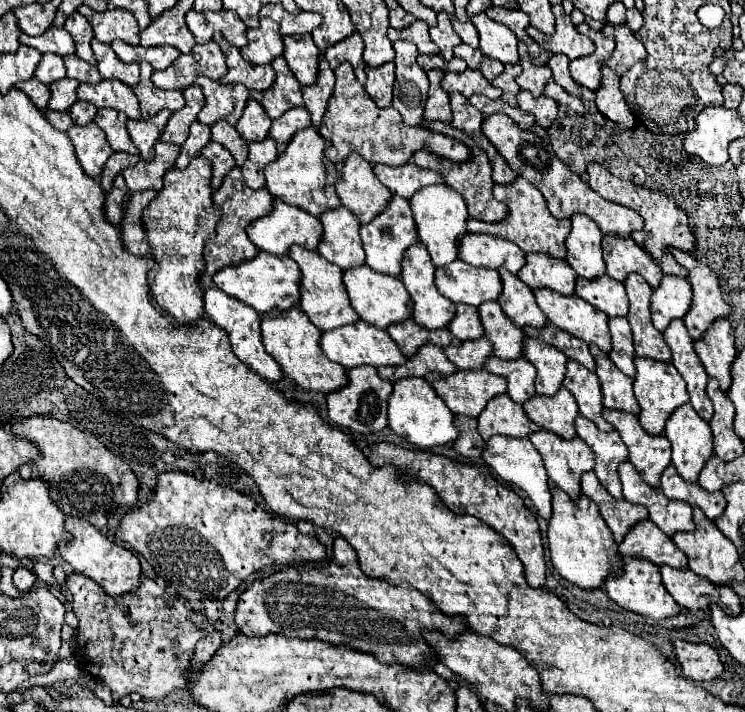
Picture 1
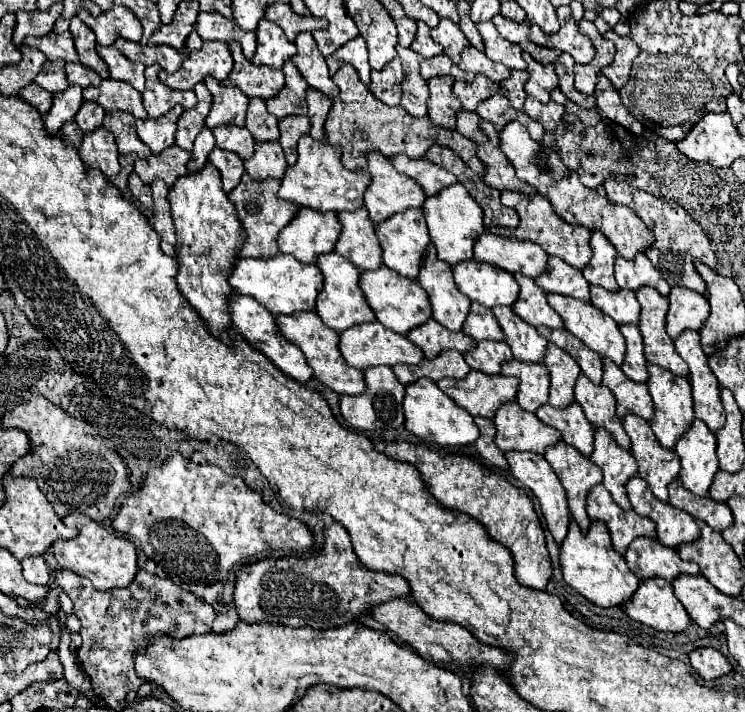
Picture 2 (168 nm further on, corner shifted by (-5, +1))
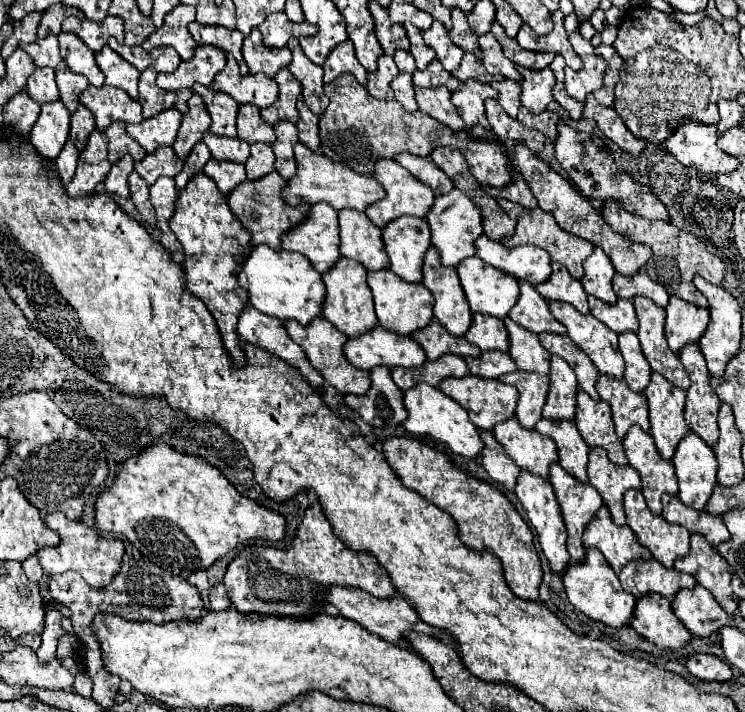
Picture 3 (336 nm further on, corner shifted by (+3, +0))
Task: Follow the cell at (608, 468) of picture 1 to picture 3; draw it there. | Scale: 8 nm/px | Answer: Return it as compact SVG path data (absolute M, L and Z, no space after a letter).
M592 448L588 462L588 478L590 484L598 490L604 504L610 510L612 520L618 526L626 524L626 514L622 506L622 498L626 490L640 490L640 474L632 466L616 466L608 460L604 448Z

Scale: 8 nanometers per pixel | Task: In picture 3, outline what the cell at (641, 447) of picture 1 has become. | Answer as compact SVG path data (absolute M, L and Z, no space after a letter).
M632 426L624 438L624 450L630 460L630 466L642 478L642 494L648 508L654 514L662 514L662 494L676 494L676 474L672 462L664 460L650 434L644 434L640 426Z

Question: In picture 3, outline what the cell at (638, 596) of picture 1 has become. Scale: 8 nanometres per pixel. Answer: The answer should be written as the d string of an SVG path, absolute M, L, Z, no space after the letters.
M648 594L644 596L644 600L636 602L632 628L642 638L670 652L680 650L692 638L692 634L684 628L684 624L674 616L670 602L664 600L664 596L654 594Z

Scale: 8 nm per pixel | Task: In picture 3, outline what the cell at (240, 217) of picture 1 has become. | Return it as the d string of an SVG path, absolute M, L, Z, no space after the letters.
M270 172L268 176L258 180L244 180L244 184L240 184L232 194L228 194L230 210L242 222L242 226L252 234L252 246L268 244L270 248L278 250L282 244L282 236L290 232L294 226L298 226L310 214L310 204L292 208L284 202L284 198L280 196L284 186L286 180L278 172Z

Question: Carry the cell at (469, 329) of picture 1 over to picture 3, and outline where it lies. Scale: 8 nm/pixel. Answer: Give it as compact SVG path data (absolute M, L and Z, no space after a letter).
M474 314L472 326L466 332L466 340L476 344L482 352L486 350L500 350L508 352L508 330L504 320L484 314Z

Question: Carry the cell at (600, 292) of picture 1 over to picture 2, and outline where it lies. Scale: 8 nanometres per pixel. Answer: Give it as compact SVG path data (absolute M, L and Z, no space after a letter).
M600 285L590 287L590 303L598 307L602 313L610 315L618 325L624 323L638 323L640 315L640 303L634 295L634 291L608 291Z

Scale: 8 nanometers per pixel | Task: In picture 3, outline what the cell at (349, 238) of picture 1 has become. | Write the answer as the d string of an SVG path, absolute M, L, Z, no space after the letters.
M340 210L340 254L360 262L366 270L388 268L382 230L364 212Z

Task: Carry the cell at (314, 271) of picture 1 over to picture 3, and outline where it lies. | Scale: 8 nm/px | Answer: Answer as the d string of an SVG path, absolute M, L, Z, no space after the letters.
M340 258L334 268L330 268L328 272L322 274L326 290L328 290L322 316L328 322L332 322L340 332L344 332L348 338L356 338L356 336L372 330L378 324L376 314L374 314L372 292L366 282L366 274L368 274L366 268L350 258Z

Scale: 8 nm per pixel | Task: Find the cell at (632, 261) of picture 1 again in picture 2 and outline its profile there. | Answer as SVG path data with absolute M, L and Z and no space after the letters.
M646 253L636 255L636 259L630 259L630 261L616 257L614 275L616 275L616 281L622 289L626 287L626 289L636 291L642 285L650 285L650 287L658 289L662 295L670 293L670 285L662 279L662 275L652 265L652 261L646 257Z

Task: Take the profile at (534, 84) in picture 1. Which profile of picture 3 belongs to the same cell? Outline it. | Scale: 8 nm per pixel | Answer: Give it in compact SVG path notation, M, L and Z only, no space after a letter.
M518 66L522 72L522 106L530 112L544 112L546 106L554 100L552 86L554 86L554 72L550 68L544 70L528 70Z

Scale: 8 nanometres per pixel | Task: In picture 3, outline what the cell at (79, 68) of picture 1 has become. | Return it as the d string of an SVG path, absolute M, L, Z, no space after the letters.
M70 70L56 72L56 84L60 90L60 100L68 108L68 112L76 112L78 108L78 96L88 88L88 78L78 76Z

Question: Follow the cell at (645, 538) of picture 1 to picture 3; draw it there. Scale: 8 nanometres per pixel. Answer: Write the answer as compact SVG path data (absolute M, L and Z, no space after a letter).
M632 560L618 578L622 588L634 598L644 598L644 594L662 594L664 598L674 600L678 590L696 586L696 578L674 568L668 570L656 560Z

